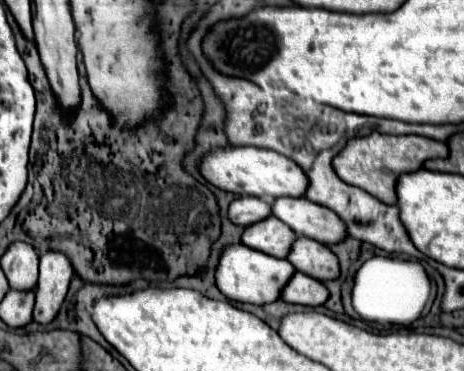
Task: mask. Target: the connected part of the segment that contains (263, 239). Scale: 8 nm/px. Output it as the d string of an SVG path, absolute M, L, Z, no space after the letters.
M274 216L250 224L242 232L242 244L274 258L286 258L286 252L294 240L296 234L286 224L282 224L282 220L274 220Z

